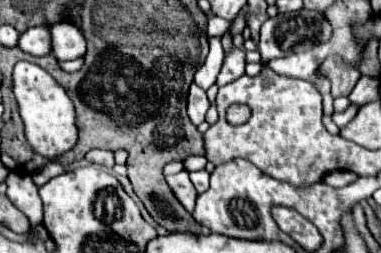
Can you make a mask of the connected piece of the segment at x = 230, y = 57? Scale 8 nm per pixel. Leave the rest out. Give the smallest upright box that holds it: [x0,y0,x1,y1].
[217,47,245,87]

